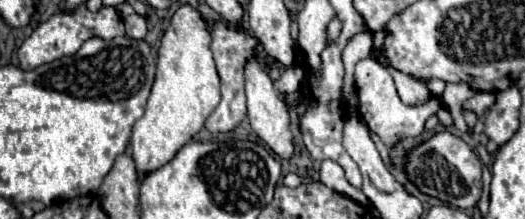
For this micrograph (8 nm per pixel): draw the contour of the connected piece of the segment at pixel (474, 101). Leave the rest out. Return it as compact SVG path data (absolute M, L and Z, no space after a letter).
M477 92L473 98L463 102L463 110L471 110L477 114L477 118L481 118L487 112L487 108L491 108L493 104L495 104L495 94Z

